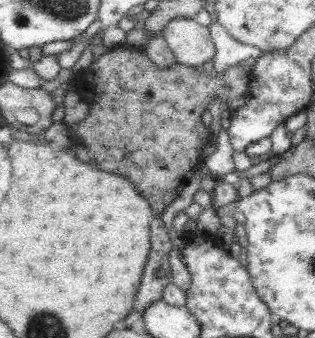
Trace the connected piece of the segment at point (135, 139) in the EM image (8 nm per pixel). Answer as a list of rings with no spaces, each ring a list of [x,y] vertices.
[[[116,47],[111,50],[107,50],[105,53],[99,56],[93,61],[92,66],[86,70],[87,79],[93,82],[95,86],[95,97],[88,100],[89,111],[88,114],[80,121],[68,126],[70,133],[73,136],[73,144],[84,144],[88,150],[93,152],[95,155],[93,164],[106,172],[114,172],[114,174],[121,174],[125,176],[135,187],[136,190],[149,202],[151,206],[151,211],[154,217],[160,217],[162,213],[166,210],[166,207],[182,192],[182,188],[191,181],[193,173],[201,165],[201,156],[203,154],[203,148],[211,142],[210,139],[210,129],[207,128],[204,123],[202,123],[202,112],[208,108],[208,105],[214,100],[218,99],[223,106],[223,109],[232,112],[233,109],[229,108],[226,101],[232,100],[240,97],[244,97],[248,92],[249,87],[249,70],[247,67],[240,67],[237,64],[227,68],[224,72],[218,74],[217,72],[206,73],[203,69],[198,69],[194,66],[186,66],[175,62],[170,68],[158,68],[148,55],[143,51],[143,49],[138,49],[137,47]]]

